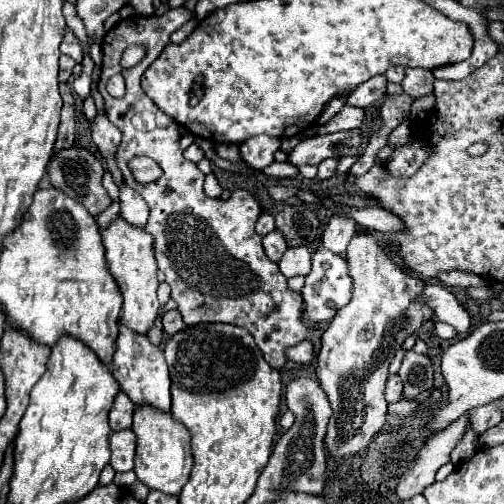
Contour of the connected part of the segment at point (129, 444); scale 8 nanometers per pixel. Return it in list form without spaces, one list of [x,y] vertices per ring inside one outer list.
[[[116,431],[110,437],[112,459],[110,465],[114,471],[132,471],[134,467],[134,449],[136,449],[136,435],[128,431]]]

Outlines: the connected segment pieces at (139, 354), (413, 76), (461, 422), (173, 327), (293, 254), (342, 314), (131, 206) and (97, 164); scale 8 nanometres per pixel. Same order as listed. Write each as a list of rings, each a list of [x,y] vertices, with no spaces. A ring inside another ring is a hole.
[[[120,325],[118,327],[120,333],[118,333],[118,339],[116,339],[116,353],[112,357],[112,375],[114,379],[120,383],[122,391],[136,403],[136,405],[152,405],[156,409],[162,409],[162,411],[170,411],[170,377],[168,377],[168,365],[166,365],[166,357],[164,357],[164,351],[158,347],[158,345],[152,345],[148,341],[146,335],[140,335],[132,329],[128,329],[126,325]]]
[[[406,69],[406,77],[402,81],[402,89],[412,99],[420,99],[424,95],[434,93],[434,75],[432,71],[418,71],[418,69]]]
[[[470,415],[458,419],[446,431],[432,435],[424,443],[424,447],[418,451],[418,457],[416,457],[414,465],[410,469],[406,469],[404,475],[398,481],[396,493],[402,501],[412,499],[414,495],[422,493],[428,485],[434,483],[436,471],[450,461],[452,449],[464,437],[468,427],[470,427]]]
[[[174,309],[174,311],[168,311],[168,313],[164,315],[164,319],[162,319],[162,327],[164,327],[164,333],[166,333],[166,335],[174,335],[174,333],[182,331],[182,327],[184,327],[182,315],[178,315],[176,309]]]
[[[290,247],[282,257],[282,261],[278,263],[282,275],[288,279],[296,275],[308,275],[310,265],[312,265],[312,259],[310,259],[308,247]]]
[[[356,233],[348,243],[346,259],[350,263],[350,277],[354,279],[354,295],[338,309],[324,331],[316,367],[318,381],[334,411],[324,437],[326,451],[334,461],[358,455],[382,429],[386,421],[384,387],[388,367],[396,351],[402,349],[404,339],[434,317],[434,311],[418,301],[426,283],[394,263],[384,243],[374,235]]]
[[[120,183],[120,215],[132,225],[146,225],[148,221],[146,201],[124,183]]]
[[[72,145],[68,149],[60,149],[60,151],[54,151],[52,159],[50,159],[50,165],[48,165],[48,179],[54,187],[60,187],[62,191],[66,191],[66,195],[70,195],[74,201],[82,203],[90,215],[98,215],[102,211],[108,209],[108,205],[112,203],[106,189],[102,187],[102,173],[104,173],[104,167],[102,167],[102,161],[90,153],[86,147],[80,147],[80,145]]]

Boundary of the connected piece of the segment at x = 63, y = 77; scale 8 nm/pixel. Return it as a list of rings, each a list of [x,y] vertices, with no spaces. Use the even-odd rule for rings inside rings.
[[[66,55],[60,57],[60,75],[58,75],[60,81],[68,81],[68,77],[72,75],[74,65],[76,65],[76,61],[72,57],[66,57]]]

